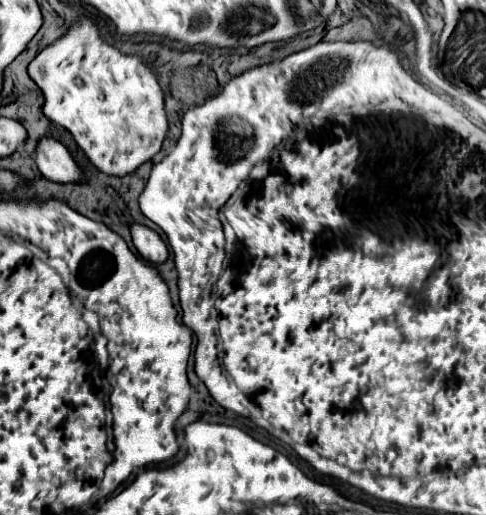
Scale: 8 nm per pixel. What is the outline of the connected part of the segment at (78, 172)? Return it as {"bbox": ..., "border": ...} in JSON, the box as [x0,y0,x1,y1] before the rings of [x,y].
{"bbox":[35,138,85,182],"border":[[[53,138],[39,140],[35,162],[39,172],[51,182],[85,182],[85,172],[81,170],[81,166],[71,158],[69,150]]]}

